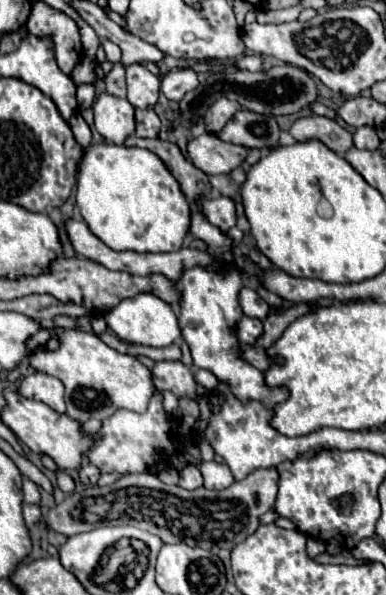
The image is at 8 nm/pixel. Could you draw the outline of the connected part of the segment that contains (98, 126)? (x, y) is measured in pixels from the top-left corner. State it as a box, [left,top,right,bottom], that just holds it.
[93,92,135,144]

